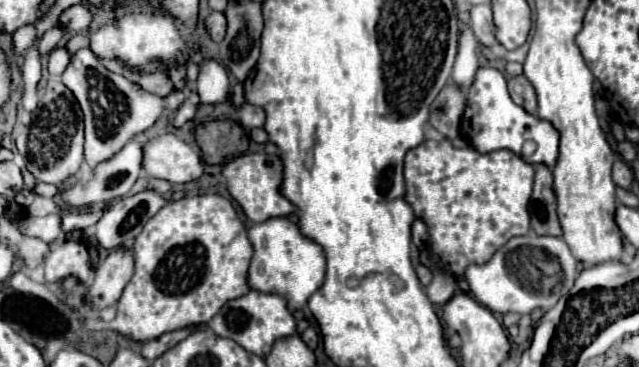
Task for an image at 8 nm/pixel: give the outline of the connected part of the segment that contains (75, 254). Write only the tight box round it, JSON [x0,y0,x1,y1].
[46,240,90,284]

